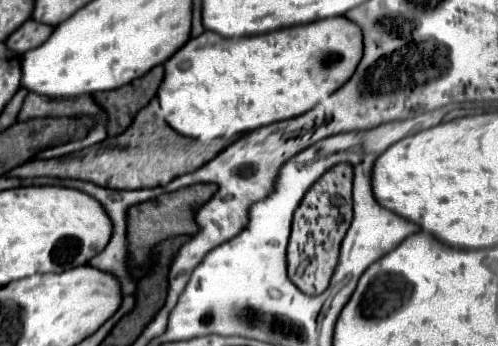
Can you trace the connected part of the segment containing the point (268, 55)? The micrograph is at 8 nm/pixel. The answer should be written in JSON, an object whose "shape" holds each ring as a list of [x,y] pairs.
{"shape":[[[325,18],[313,24],[301,24],[261,36],[229,40],[213,32],[203,32],[179,48],[165,64],[165,78],[159,84],[159,116],[177,134],[187,138],[231,138],[285,118],[295,118],[315,108],[325,96],[343,86],[361,60],[361,30],[347,18]]]}

